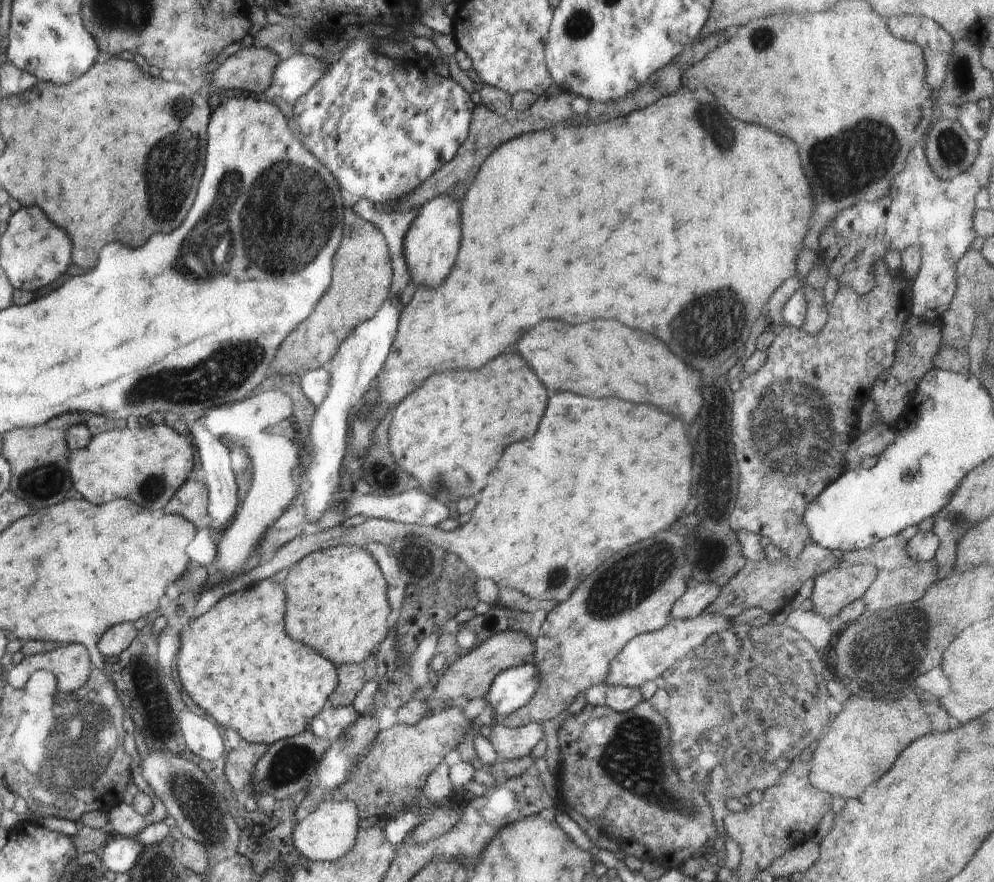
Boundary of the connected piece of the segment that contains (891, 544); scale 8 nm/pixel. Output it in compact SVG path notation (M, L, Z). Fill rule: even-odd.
M898 532L894 536L878 540L872 546L844 552L842 562L850 565L869 564L877 569L876 580L870 584L862 598L865 610L876 612L917 601L925 595L928 587L937 581L938 561L915 561L907 554L907 542L901 532Z

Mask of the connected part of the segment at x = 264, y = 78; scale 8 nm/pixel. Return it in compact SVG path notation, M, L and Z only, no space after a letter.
M245 47L244 50L222 59L210 68L214 76L211 84L218 93L239 93L261 96L273 80L273 70L280 62L279 56L270 49Z

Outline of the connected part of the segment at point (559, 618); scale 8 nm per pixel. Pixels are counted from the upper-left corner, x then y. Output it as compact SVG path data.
M694 514L682 516L680 520L682 522L676 522L672 528L662 530L610 556L610 560L602 562L564 602L558 603L547 612L546 619L539 630L539 637L534 643L533 652L534 664L539 668L541 676L539 687L522 708L503 717L502 723L507 727L516 728L556 718L575 701L580 692L606 682L609 664L629 640L642 633L657 631L671 621L671 608L675 600L678 600L688 588L686 580L689 578L686 574L693 576L692 566L684 558L684 548L686 548L686 536L691 534L690 530L698 524Z

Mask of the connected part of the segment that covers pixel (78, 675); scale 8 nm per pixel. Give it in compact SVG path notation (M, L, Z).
M83 644L51 647L48 652L25 657L17 666L13 666L7 682L14 688L23 689L31 676L42 669L54 674L58 691L74 692L88 682L90 658Z

